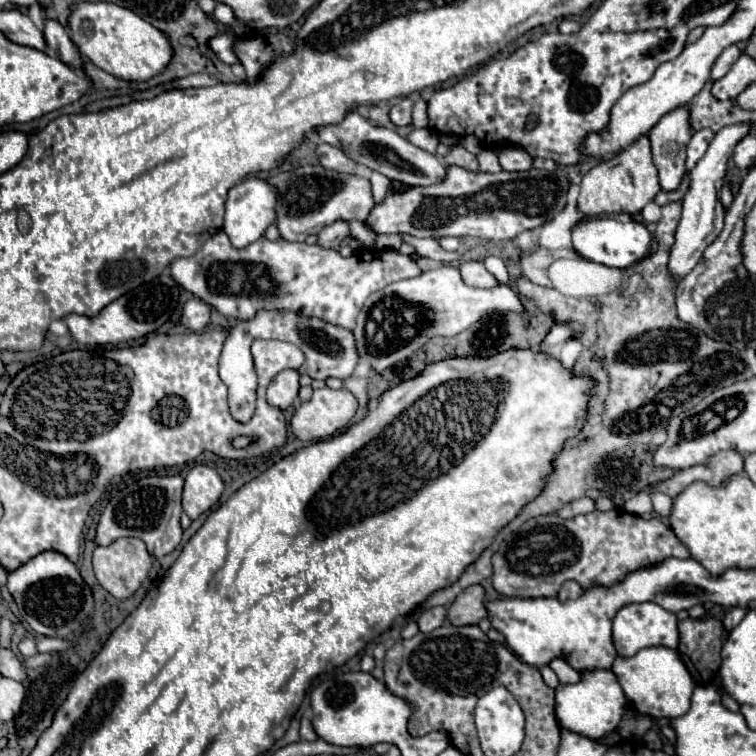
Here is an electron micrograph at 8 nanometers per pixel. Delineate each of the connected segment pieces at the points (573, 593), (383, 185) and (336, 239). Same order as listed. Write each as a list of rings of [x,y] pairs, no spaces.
[[[565,581],[557,597],[559,597],[561,601],[565,601],[565,599],[573,599],[573,597],[579,597],[581,593],[583,593],[583,589],[581,589],[581,585],[579,585],[577,581]]]
[[[373,171],[369,179],[371,179],[371,185],[373,185],[373,197],[375,197],[375,201],[379,203],[379,201],[381,201],[381,199],[387,195],[391,181],[389,181],[385,175],[377,173],[377,171]]]
[[[337,219],[335,223],[323,227],[323,231],[317,235],[317,245],[337,249],[345,237],[349,237],[349,223],[345,219]]]

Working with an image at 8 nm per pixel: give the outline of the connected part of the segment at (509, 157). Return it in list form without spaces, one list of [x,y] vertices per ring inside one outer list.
[[[507,147],[501,155],[499,155],[499,163],[505,171],[527,171],[531,169],[531,155],[523,149],[515,149],[515,147]]]

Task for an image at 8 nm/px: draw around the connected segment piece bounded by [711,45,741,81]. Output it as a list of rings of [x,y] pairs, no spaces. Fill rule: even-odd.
[[[737,45],[727,47],[727,49],[717,57],[717,61],[713,63],[713,67],[711,67],[711,79],[715,81],[715,79],[721,79],[723,75],[727,75],[729,69],[731,69],[731,65],[739,59],[739,55],[741,55],[741,51],[737,49]]]

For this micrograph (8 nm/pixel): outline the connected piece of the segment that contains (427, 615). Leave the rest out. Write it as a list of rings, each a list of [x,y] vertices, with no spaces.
[[[435,607],[435,609],[423,611],[417,623],[419,623],[421,633],[429,633],[429,631],[441,627],[445,623],[445,607]]]

